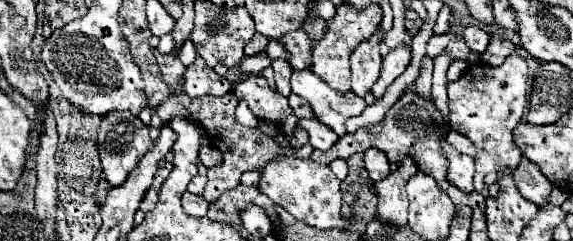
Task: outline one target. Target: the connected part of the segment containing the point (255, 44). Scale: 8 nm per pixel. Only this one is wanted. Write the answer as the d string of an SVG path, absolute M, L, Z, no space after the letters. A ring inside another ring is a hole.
M254 34L254 38L246 44L246 48L244 48L244 52L246 52L246 56L252 56L252 54L258 54L258 52L262 52L264 48L266 48L266 44L268 44L268 38L266 36L262 36L262 34Z

